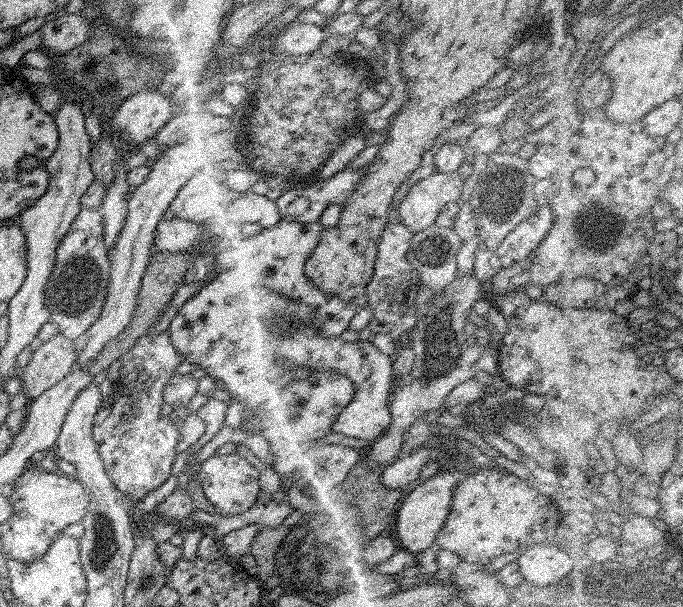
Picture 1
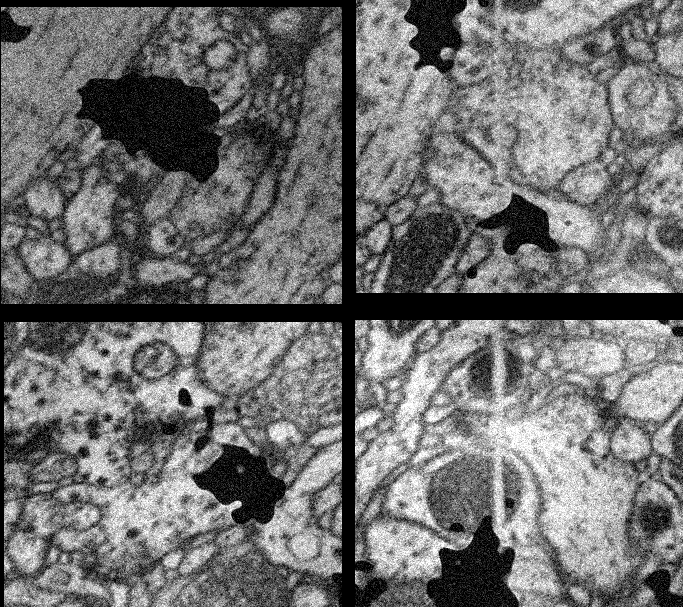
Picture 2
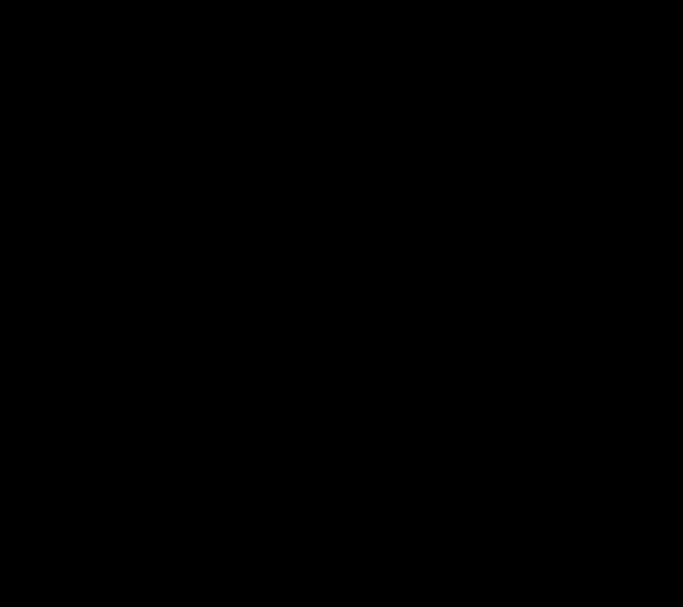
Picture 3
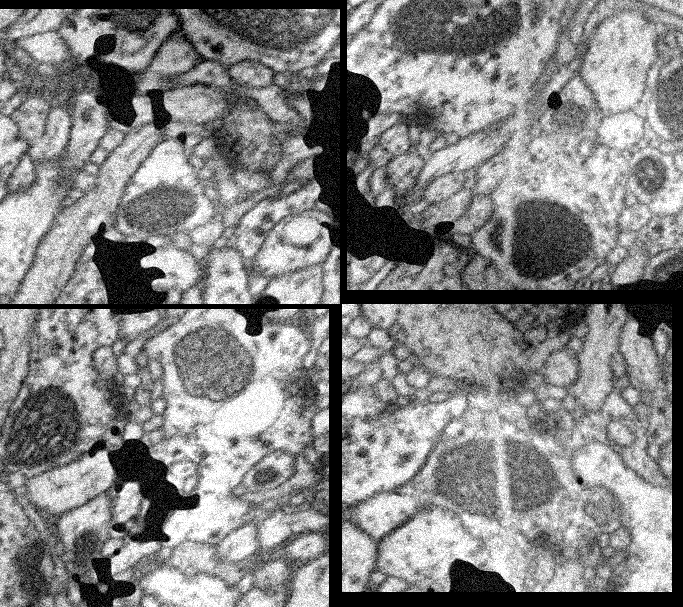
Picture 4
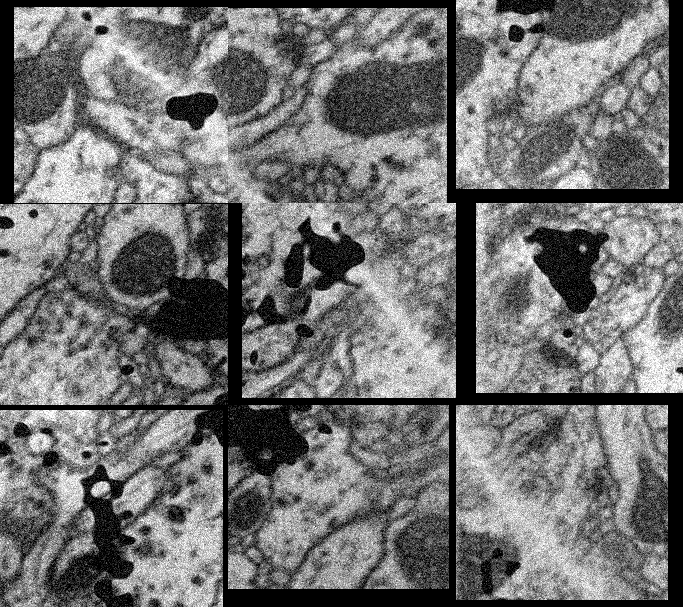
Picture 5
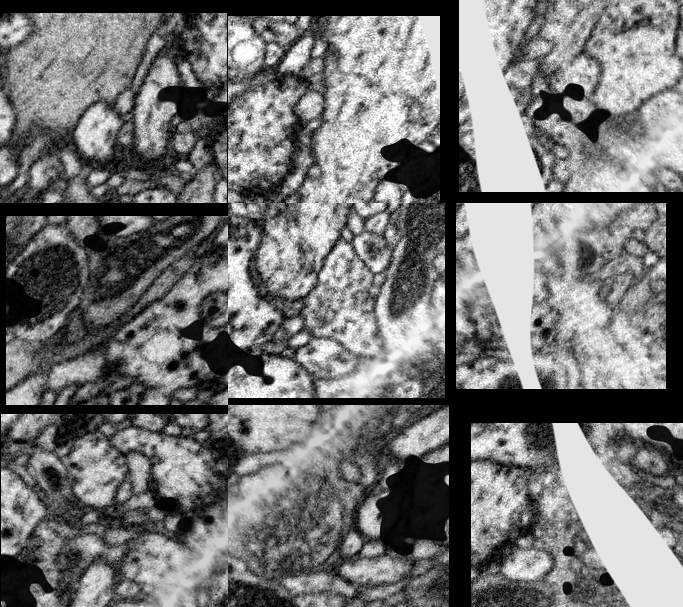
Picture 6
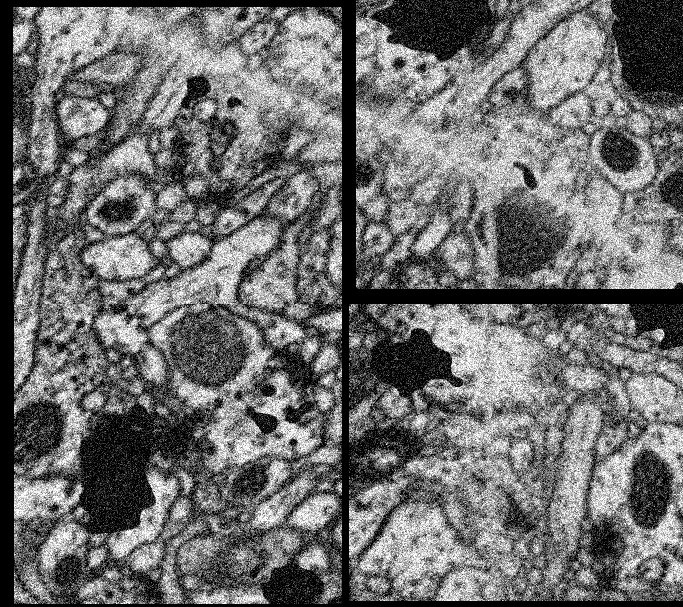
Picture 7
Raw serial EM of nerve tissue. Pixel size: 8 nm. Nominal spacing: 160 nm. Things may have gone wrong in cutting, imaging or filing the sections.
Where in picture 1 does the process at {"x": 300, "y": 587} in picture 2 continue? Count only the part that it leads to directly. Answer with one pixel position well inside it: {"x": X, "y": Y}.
{"x": 425, "y": 508}

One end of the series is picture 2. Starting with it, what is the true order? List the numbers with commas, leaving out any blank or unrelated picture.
2, 6, 1, 7, 4, 5

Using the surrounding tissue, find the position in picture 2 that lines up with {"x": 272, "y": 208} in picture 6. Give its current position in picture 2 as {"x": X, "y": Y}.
{"x": 228, "y": 272}

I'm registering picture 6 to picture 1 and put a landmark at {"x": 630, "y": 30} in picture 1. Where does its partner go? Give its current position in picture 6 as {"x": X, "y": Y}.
{"x": 632, "y": 12}

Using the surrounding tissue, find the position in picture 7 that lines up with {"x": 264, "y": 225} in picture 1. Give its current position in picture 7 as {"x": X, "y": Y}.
{"x": 188, "y": 257}

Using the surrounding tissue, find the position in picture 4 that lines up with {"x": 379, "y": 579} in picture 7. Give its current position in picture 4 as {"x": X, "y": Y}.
{"x": 392, "y": 569}

